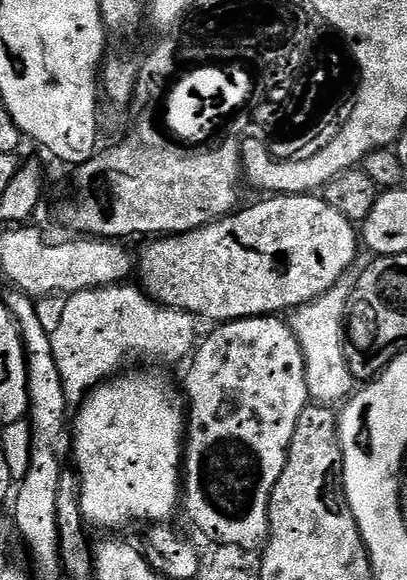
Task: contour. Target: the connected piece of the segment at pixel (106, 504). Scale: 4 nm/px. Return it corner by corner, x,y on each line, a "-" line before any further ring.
128,373
113,376
111,379
97,385
82,401
76,410
76,426
71,426
70,441
76,452
76,465
80,475
80,507
85,522
89,526
97,525
100,531
120,531
123,525
131,521
148,521
144,523
171,522
172,512
178,509
182,501
182,462
184,460
184,439
186,436
186,405
181,394
172,390
172,385
160,373

